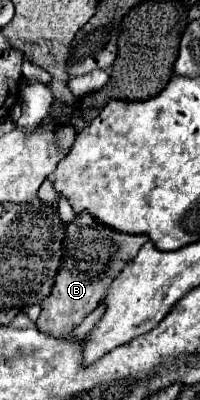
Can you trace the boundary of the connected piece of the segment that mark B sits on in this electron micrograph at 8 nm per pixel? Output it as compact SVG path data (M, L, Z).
M88 213L76 215L76 223L66 223L66 245L76 245L76 249L68 249L64 263L56 275L56 283L52 287L52 295L44 299L40 325L38 329L50 337L64 339L70 337L72 329L82 323L86 315L90 315L100 299L104 297L106 289L110 287L112 279L120 273L120 269L130 263L140 247L148 241L144 235L124 235L116 233L100 223L96 223Z

